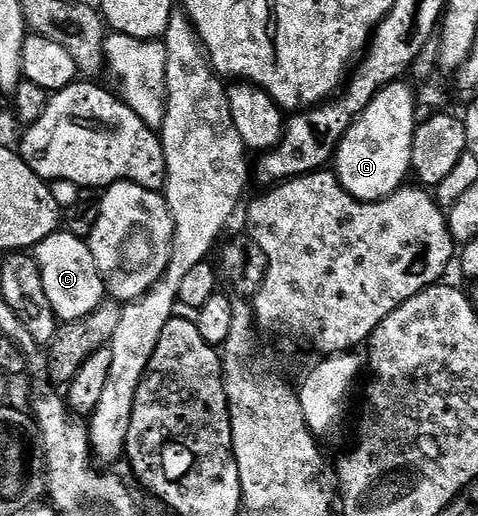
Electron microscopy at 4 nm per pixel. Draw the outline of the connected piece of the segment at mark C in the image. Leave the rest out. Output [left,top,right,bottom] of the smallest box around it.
[33,231,103,322]

